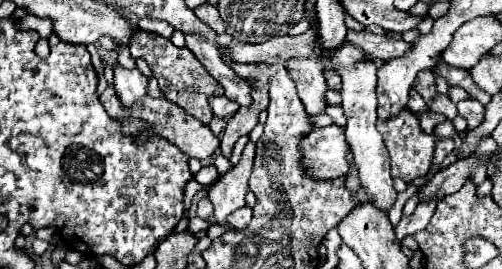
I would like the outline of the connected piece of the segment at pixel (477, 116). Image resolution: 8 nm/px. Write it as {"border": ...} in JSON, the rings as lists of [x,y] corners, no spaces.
{"border":[[[467,98],[467,100],[457,102],[457,110],[459,110],[459,114],[467,120],[469,128],[479,126],[479,122],[481,122],[481,118],[483,118],[483,114],[485,114],[483,104],[479,104],[479,102],[473,100],[473,98]]]}

